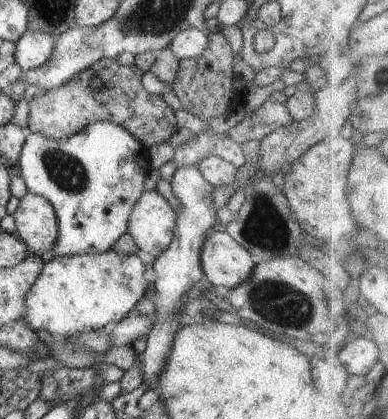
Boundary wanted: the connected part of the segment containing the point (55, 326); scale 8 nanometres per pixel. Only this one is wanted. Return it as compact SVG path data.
M113 250L106 253L55 257L44 264L38 279L34 281L26 295L24 321L32 327L32 330L44 329L58 339L120 323L124 317L134 311L134 305L145 297L150 289L151 284L145 275L148 270L149 267L144 265L138 255L120 255Z

